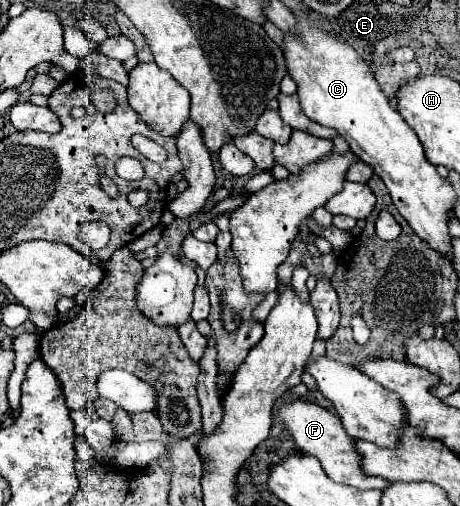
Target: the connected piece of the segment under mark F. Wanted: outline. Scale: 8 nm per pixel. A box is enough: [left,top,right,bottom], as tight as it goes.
[278,400,388,488]

